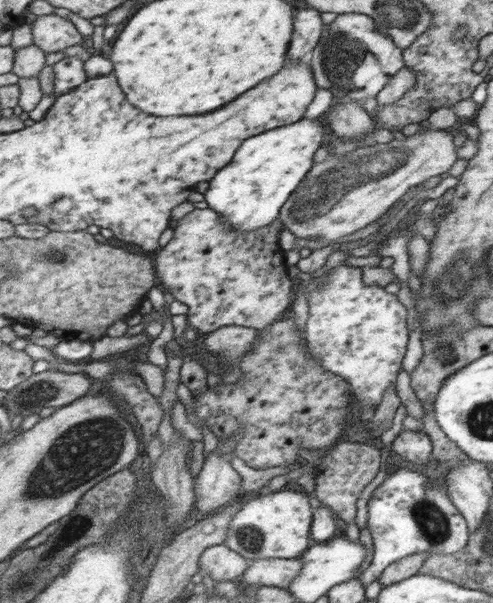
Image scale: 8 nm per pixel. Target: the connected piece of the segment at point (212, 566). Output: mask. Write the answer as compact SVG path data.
M225 542L205 549L200 562L202 570L205 570L212 580L230 580L235 583L239 582L251 563Z

